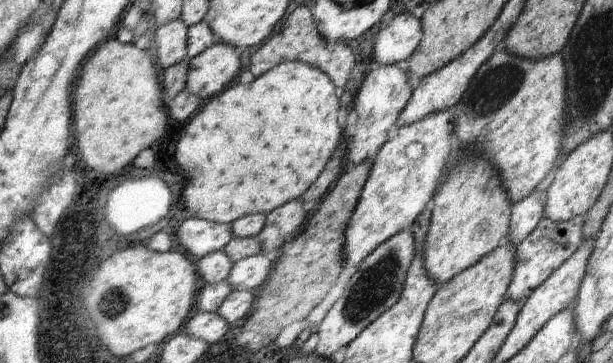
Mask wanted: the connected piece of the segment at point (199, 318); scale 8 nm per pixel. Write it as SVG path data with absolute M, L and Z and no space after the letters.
M195 311L191 318L187 319L182 332L193 338L204 340L209 344L219 342L231 325L215 313L201 313Z

